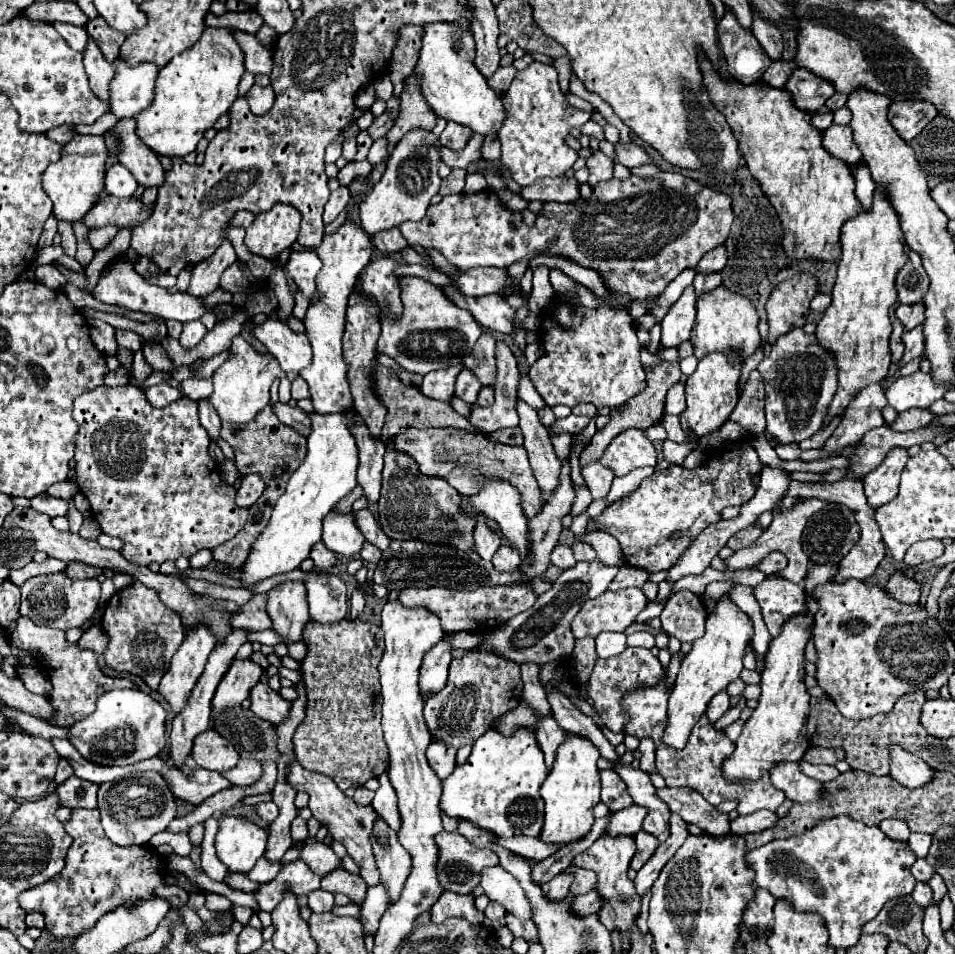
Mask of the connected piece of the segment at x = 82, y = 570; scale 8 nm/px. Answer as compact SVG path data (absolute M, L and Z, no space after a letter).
M69 563L67 571L65 571L71 579L93 579L93 577L99 577L103 571L101 569L95 569L91 565L83 565L83 563Z

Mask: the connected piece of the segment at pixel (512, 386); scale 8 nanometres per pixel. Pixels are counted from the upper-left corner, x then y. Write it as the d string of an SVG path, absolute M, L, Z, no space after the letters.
M497 343L495 403L489 407L473 405L471 425L483 431L497 431L497 429L519 425L517 389L519 389L517 361L505 343Z

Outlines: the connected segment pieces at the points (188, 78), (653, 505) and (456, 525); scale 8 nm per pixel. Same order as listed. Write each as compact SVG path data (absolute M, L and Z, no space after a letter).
M207 27L193 47L173 57L159 71L155 101L135 117L139 139L163 157L185 157L193 153L203 133L211 129L237 99L237 85L243 73L243 51L235 43L231 31Z
M743 437L733 449L711 455L707 463L697 469L689 471L681 465L671 465L643 479L631 495L615 501L601 515L593 517L593 523L599 531L619 541L627 565L645 569L647 573L665 571L707 525L719 521L721 509L727 505L743 505L743 501L755 495L753 475L759 473L759 469L761 461L749 445L749 437Z
M387 447L383 489L379 499L379 523L389 539L419 539L431 545L453 545L459 551L471 551L475 519L463 509L463 497L443 479L425 477L419 473L417 463Z

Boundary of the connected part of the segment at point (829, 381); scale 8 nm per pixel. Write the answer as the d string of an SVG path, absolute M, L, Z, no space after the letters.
M791 329L791 333L775 341L771 355L761 361L759 371L765 381L765 431L771 439L785 445L813 437L823 427L827 405L837 389L833 357L817 343L815 335L807 335L803 329Z

